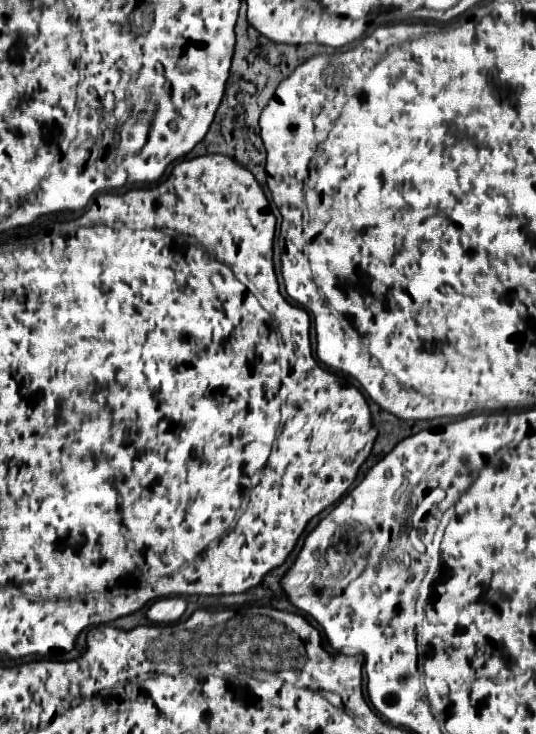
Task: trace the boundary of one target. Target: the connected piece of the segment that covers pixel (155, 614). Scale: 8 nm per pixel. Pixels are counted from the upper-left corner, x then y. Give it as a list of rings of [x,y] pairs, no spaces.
[[[167,597],[167,599],[153,601],[145,615],[153,623],[175,623],[185,613],[185,607],[187,607],[187,603],[183,599]]]

